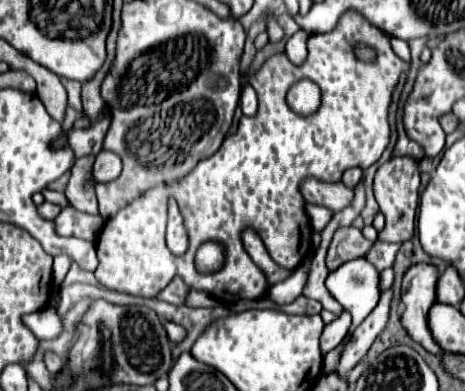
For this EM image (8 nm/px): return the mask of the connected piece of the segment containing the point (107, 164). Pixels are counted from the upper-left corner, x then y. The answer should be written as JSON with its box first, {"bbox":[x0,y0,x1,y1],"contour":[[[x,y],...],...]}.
{"bbox":[92,150,122,182],"contour":[[[102,150],[92,166],[92,178],[94,182],[112,182],[118,178],[118,172],[122,168],[120,158],[116,158],[112,152]]]}

